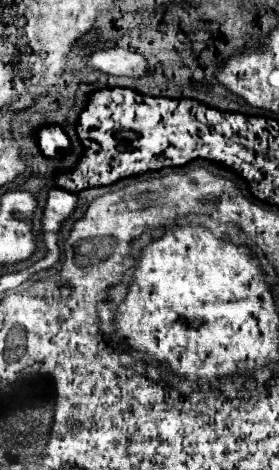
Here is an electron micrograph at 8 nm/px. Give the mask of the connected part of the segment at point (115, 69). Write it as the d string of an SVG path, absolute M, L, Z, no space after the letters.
M108 48L108 50L96 50L88 64L98 68L104 74L110 76L130 76L130 78L142 78L150 72L150 66L146 58L138 52L130 52L124 48Z

